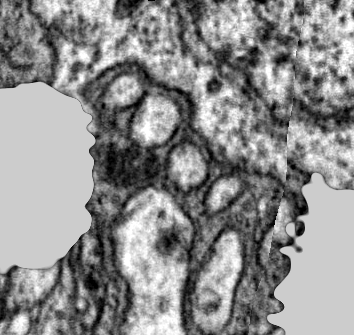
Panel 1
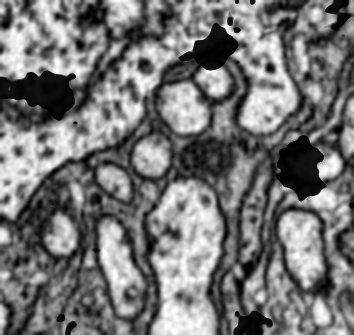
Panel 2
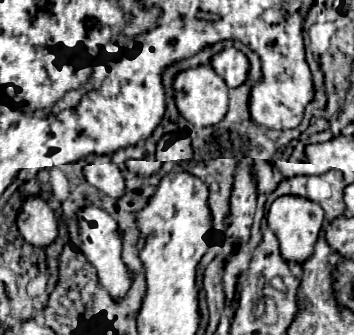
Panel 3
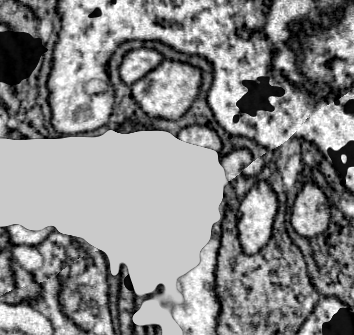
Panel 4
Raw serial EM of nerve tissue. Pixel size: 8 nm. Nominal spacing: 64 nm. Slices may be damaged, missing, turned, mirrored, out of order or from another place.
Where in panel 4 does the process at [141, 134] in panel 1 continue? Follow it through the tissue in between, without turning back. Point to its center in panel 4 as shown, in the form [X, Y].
[167, 94]

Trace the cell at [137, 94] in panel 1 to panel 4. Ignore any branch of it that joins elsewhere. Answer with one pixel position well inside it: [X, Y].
[135, 65]

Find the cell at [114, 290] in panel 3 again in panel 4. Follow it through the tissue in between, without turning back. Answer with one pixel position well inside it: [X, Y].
[256, 216]

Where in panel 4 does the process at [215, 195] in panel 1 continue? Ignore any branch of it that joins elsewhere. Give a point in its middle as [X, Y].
[239, 163]

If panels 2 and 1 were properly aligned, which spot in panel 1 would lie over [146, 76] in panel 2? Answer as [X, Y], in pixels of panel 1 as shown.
[214, 94]

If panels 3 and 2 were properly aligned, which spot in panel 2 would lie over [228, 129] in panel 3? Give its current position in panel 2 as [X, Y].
[209, 135]

